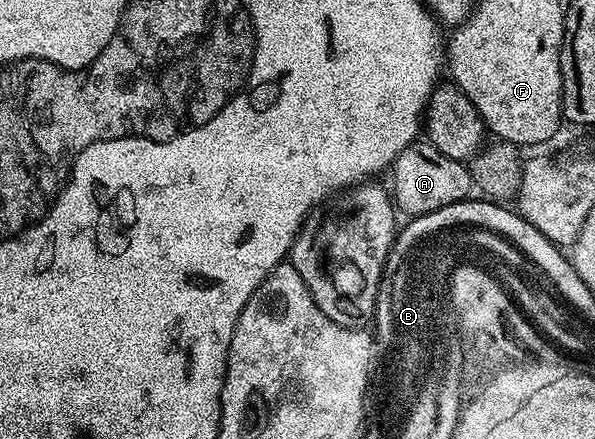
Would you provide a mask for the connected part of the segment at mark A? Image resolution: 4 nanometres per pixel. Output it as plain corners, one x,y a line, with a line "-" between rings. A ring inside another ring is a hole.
427,142
407,144
392,165
391,176
390,192
394,197
395,207
403,215
405,212
405,217
408,218
430,214
439,207
467,200
474,188
471,171
461,161
446,158
446,154

